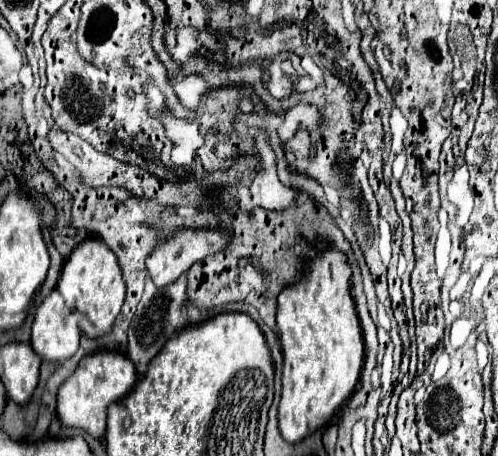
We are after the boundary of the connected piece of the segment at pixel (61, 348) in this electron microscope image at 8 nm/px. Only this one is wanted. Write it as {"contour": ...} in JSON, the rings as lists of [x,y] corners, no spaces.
{"contour":[[[51,290],[35,312],[31,326],[31,346],[33,350],[53,362],[71,358],[79,348],[81,330],[69,320],[63,296]]]}

